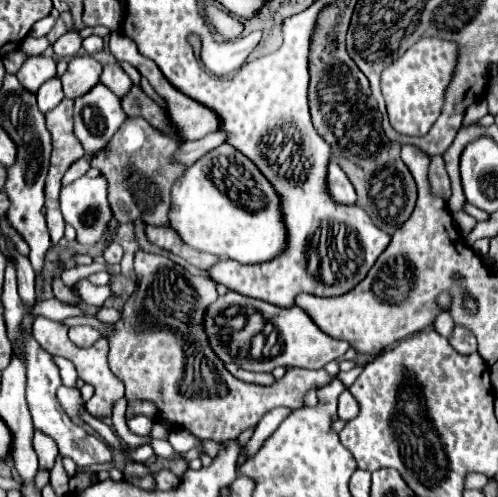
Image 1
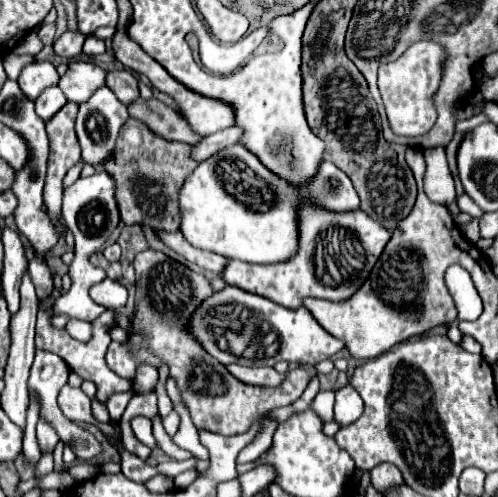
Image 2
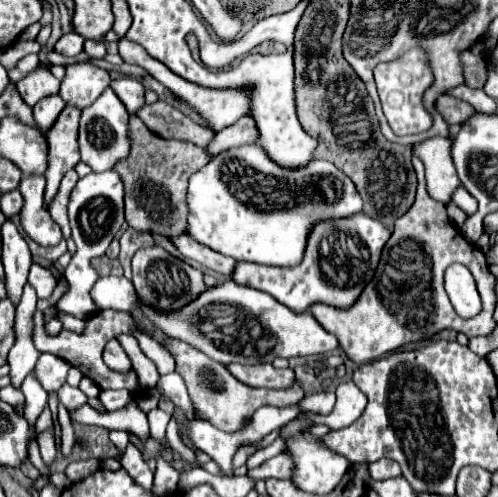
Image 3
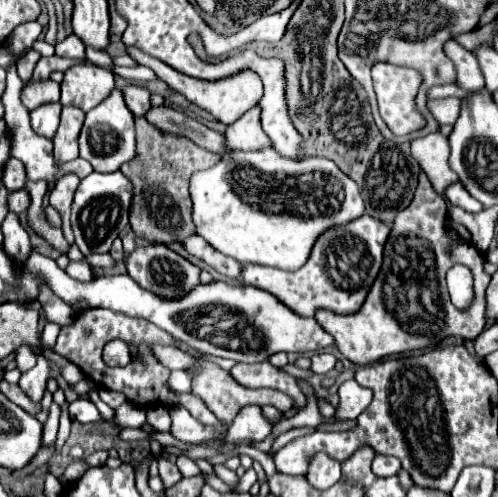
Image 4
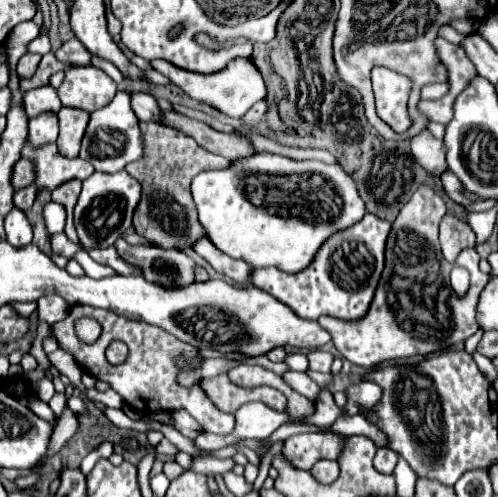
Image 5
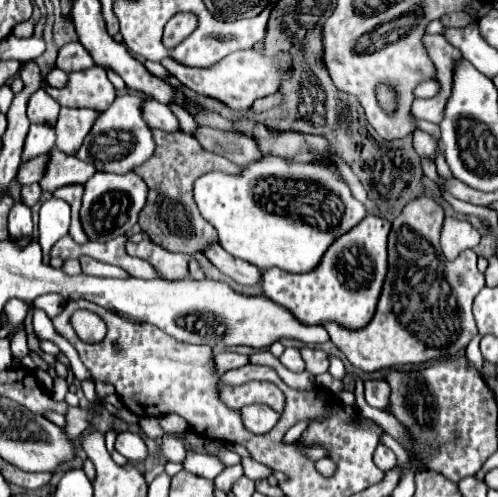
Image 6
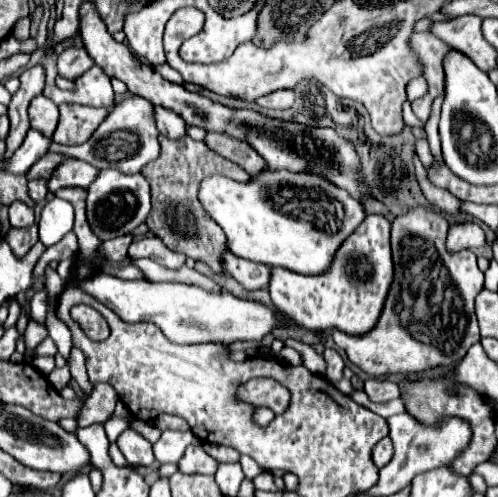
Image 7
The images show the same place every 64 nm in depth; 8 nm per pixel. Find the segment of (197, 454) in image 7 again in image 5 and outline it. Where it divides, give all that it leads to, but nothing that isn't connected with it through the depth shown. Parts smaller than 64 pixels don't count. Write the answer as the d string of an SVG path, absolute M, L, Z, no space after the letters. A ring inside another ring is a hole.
M208 456L208 458L194 458L194 464L192 464L192 470L194 472L200 472L204 476L214 476L214 474L224 474L228 470L234 468L234 460L228 458L228 460L220 460L220 458L214 458L214 456Z

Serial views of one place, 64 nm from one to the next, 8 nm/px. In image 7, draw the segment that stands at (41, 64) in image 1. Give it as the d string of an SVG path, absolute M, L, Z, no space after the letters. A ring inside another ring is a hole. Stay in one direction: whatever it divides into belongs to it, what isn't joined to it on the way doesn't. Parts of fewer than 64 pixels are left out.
M44 94L36 96L28 108L30 126L44 132L44 136L52 136L58 124L58 106L48 100Z

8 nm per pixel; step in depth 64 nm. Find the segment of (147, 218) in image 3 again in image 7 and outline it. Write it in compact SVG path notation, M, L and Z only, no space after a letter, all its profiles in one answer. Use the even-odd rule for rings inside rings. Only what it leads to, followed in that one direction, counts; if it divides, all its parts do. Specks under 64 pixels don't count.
M160 136L158 160L146 164L140 170L140 174L150 182L152 188L152 210L146 220L148 230L156 238L160 238L170 250L200 260L208 264L214 272L224 272L220 264L220 256L222 252L228 250L226 236L222 228L204 214L204 208L198 202L198 184L212 174L222 174L232 180L248 182L250 174L244 172L238 164L208 150L204 142L192 140L190 136L184 136L184 140L168 140L168 136Z

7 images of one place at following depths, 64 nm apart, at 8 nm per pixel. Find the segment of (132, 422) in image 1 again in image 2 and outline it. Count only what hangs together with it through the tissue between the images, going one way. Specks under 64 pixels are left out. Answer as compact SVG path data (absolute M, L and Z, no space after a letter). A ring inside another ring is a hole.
M136 416L136 418L132 420L132 430L134 430L134 436L136 436L142 444L146 444L148 448L158 448L158 442L156 442L156 438L154 438L154 434L152 434L152 422L150 422L148 418Z

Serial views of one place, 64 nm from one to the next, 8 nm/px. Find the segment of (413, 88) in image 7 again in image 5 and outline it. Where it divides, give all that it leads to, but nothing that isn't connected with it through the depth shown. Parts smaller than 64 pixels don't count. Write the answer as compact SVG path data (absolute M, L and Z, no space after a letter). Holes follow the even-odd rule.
M428 84L422 88L422 98L424 100L436 100L436 98L442 98L444 94L448 92L448 84Z

